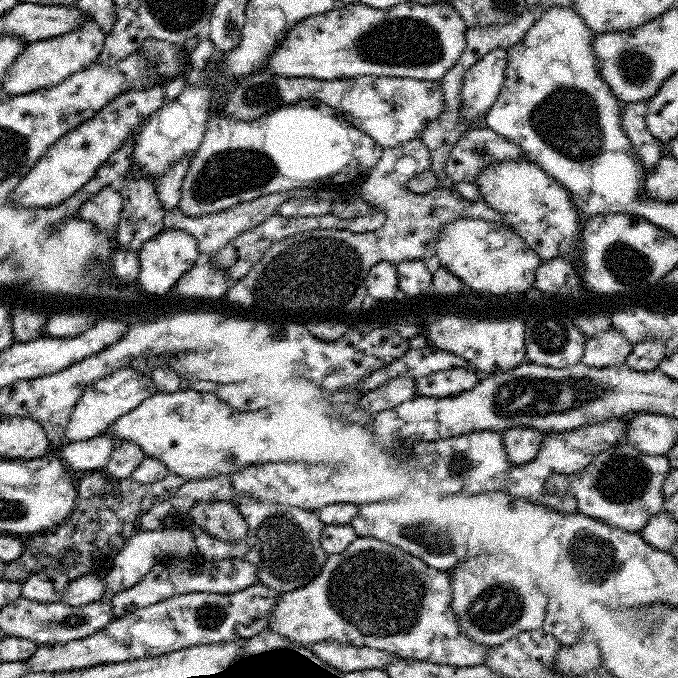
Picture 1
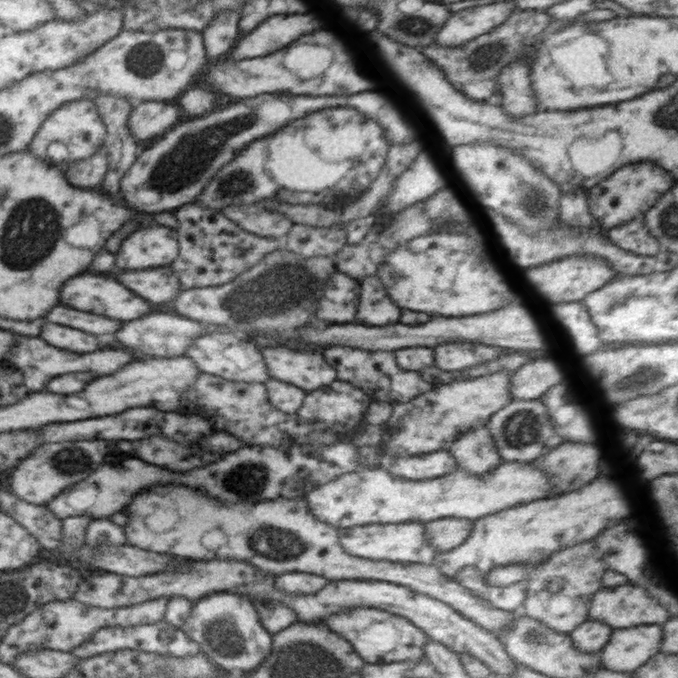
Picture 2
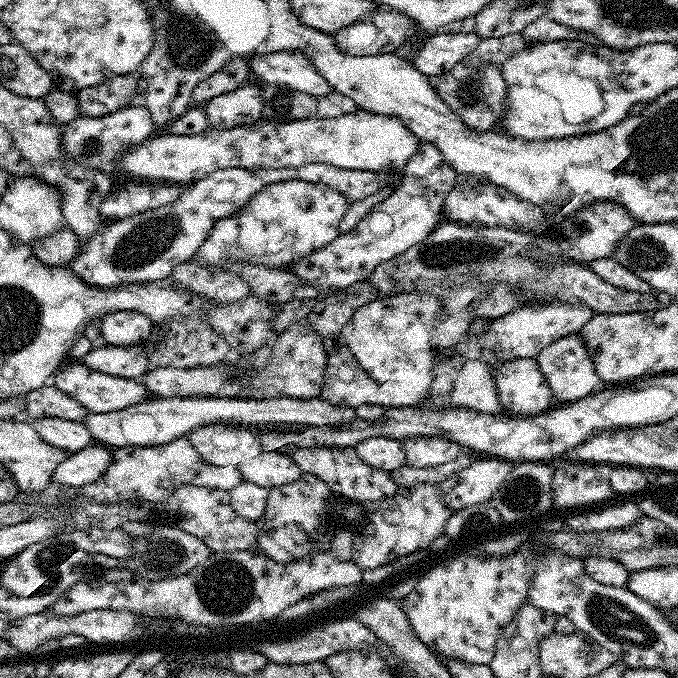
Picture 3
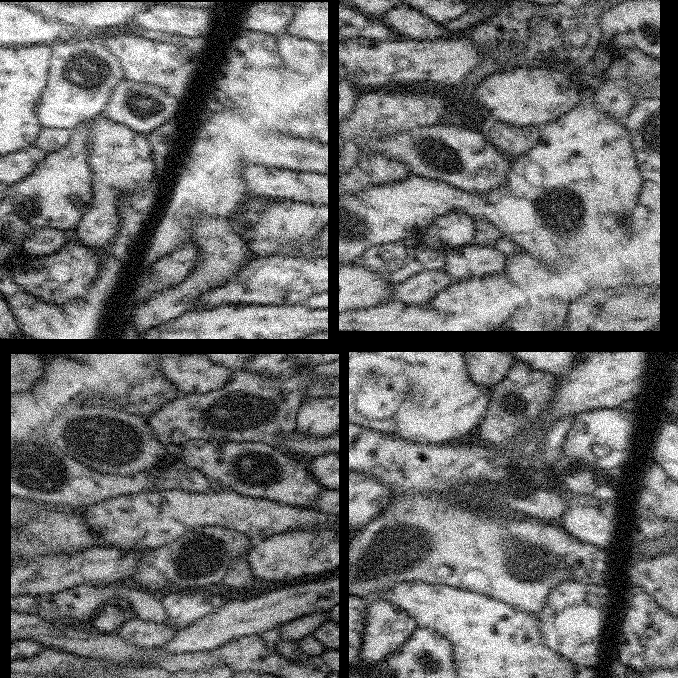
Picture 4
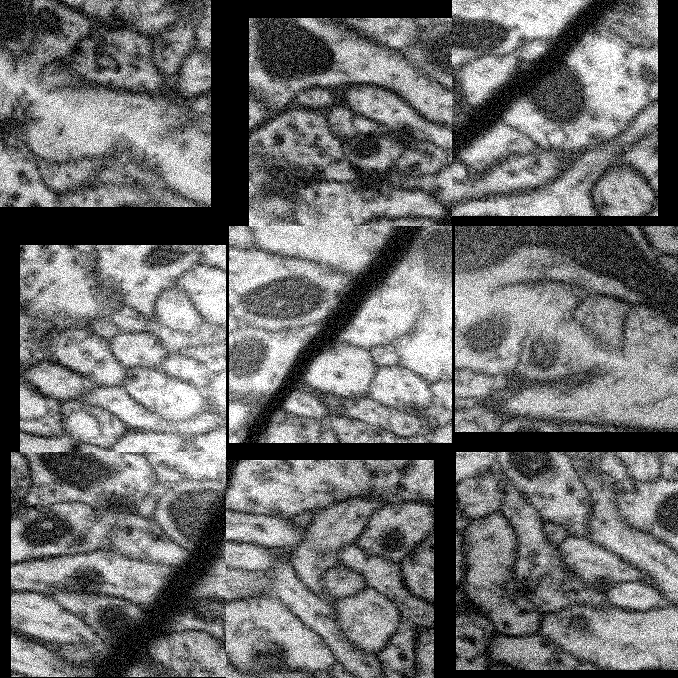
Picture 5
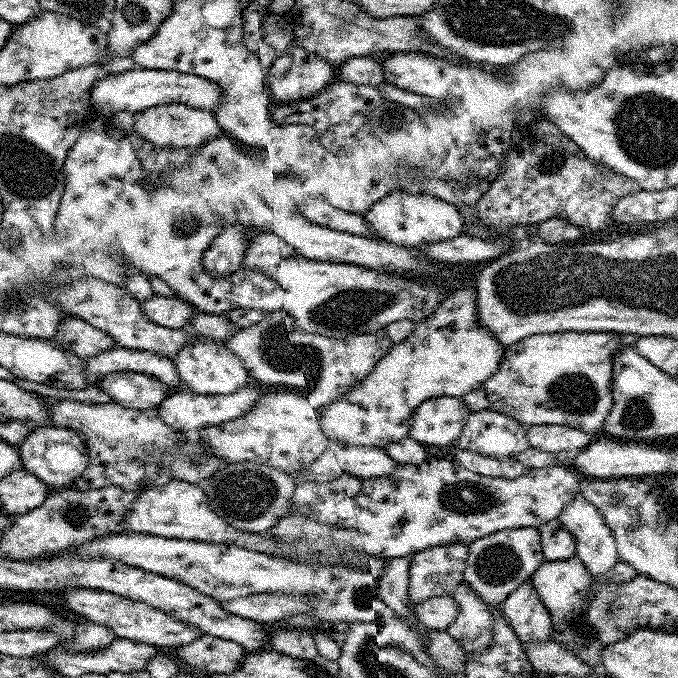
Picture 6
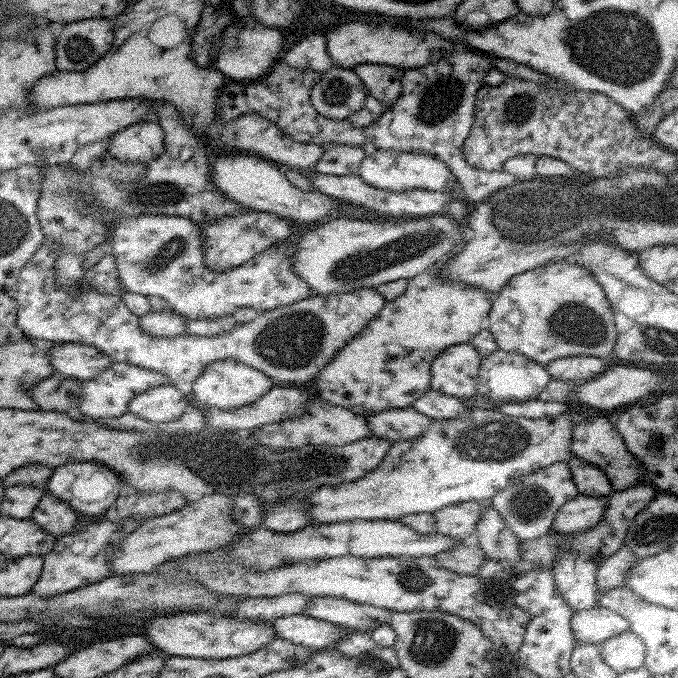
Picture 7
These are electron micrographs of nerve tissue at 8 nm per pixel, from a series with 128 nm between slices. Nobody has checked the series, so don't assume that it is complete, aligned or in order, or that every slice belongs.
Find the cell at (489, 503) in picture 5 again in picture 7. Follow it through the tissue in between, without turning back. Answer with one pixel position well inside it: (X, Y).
(589, 482)

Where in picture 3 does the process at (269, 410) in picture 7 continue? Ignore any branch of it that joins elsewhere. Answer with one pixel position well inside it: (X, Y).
(86, 468)

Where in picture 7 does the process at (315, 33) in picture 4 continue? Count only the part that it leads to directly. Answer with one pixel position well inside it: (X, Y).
(397, 426)

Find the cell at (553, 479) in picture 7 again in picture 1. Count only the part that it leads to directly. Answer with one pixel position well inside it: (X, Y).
(451, 382)

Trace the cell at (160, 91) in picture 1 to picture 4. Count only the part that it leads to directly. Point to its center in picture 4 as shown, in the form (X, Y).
(526, 95)

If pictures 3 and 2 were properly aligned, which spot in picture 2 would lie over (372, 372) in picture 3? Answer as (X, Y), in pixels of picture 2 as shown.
(392, 302)

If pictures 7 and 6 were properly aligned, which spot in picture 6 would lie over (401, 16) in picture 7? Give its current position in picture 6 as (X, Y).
(459, 55)

